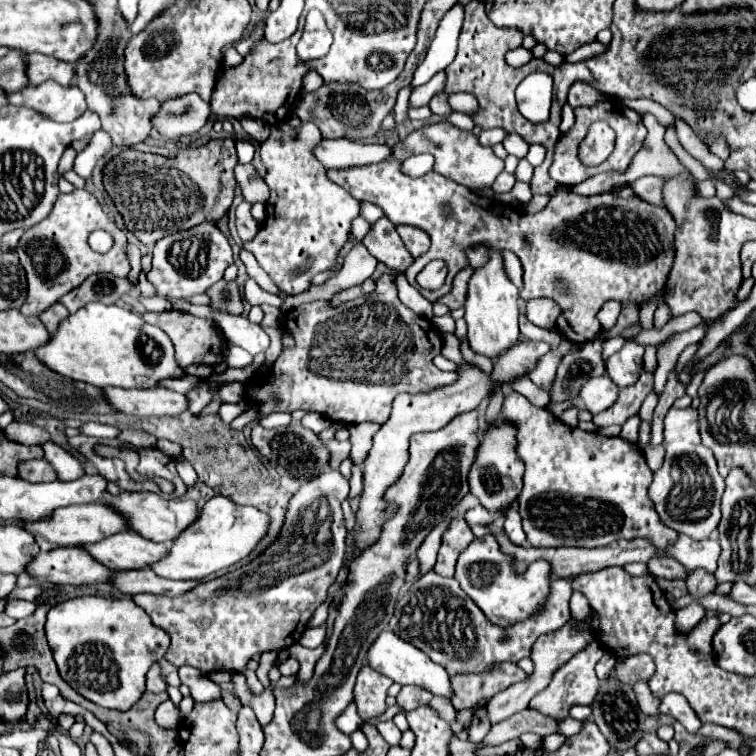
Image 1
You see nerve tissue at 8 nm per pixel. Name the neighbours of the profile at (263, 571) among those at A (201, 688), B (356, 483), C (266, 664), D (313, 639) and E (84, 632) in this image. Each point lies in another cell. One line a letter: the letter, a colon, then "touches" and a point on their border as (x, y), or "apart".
A: touches (193, 667)
B: touches (349, 488)
C: touches (269, 651)
D: touches (302, 634)
E: touches (154, 623)

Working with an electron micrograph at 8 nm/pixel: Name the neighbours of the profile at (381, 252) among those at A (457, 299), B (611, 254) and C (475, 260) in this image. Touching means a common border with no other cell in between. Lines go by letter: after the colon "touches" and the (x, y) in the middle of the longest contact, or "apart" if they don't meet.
A: apart
B: touches (390, 220)
C: apart

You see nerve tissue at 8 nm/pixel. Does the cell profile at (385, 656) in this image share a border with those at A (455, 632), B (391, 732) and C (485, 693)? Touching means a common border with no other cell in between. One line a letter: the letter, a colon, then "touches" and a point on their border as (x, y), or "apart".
A: touches (420, 650)
B: apart
C: touches (450, 687)

